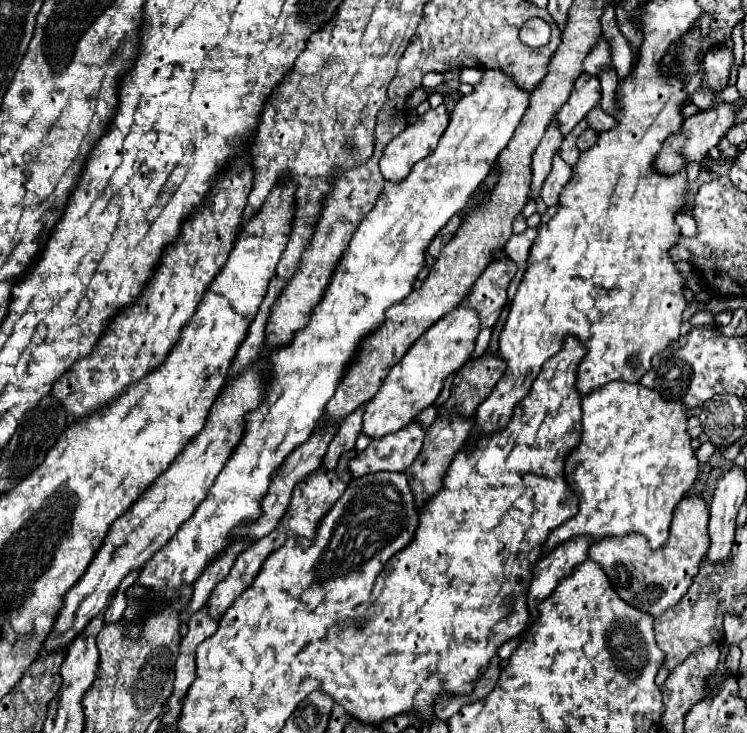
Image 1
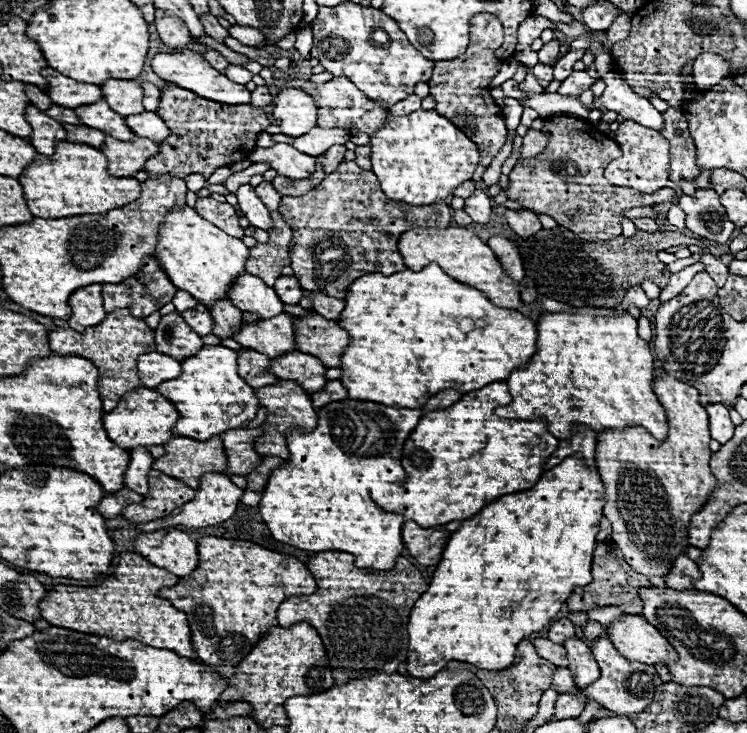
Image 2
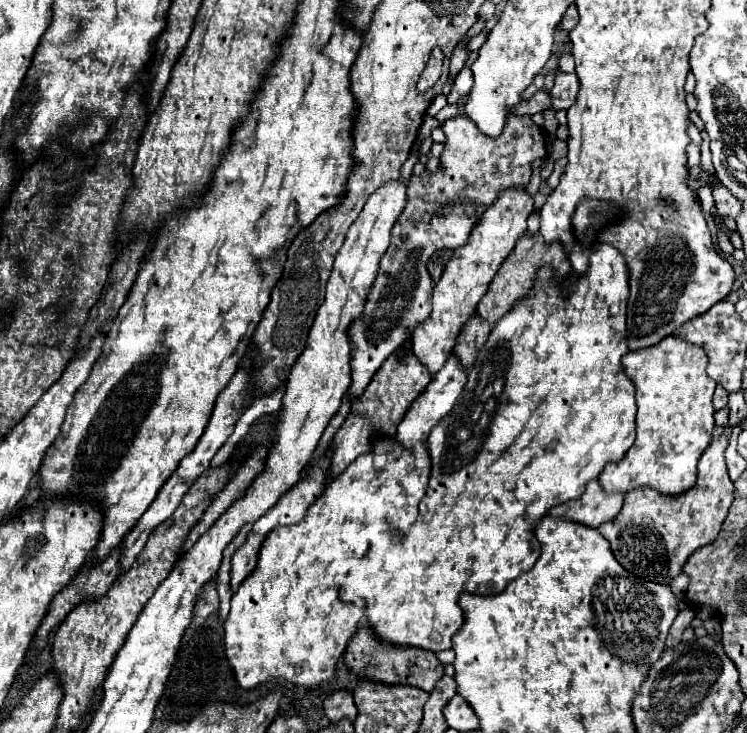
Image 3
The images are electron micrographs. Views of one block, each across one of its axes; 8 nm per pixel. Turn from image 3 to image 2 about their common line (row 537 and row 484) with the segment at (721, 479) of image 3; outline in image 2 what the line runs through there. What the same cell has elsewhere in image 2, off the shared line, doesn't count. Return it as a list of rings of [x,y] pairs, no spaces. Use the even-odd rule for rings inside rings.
[[[658,374],[654,392],[668,416],[668,438],[660,444],[640,426],[598,434],[596,466],[604,482],[604,516],[612,524],[612,542],[622,550],[624,560],[648,578],[664,578],[680,554],[686,554],[690,518],[702,510],[716,488],[710,470],[708,414],[698,402],[698,390]]]

